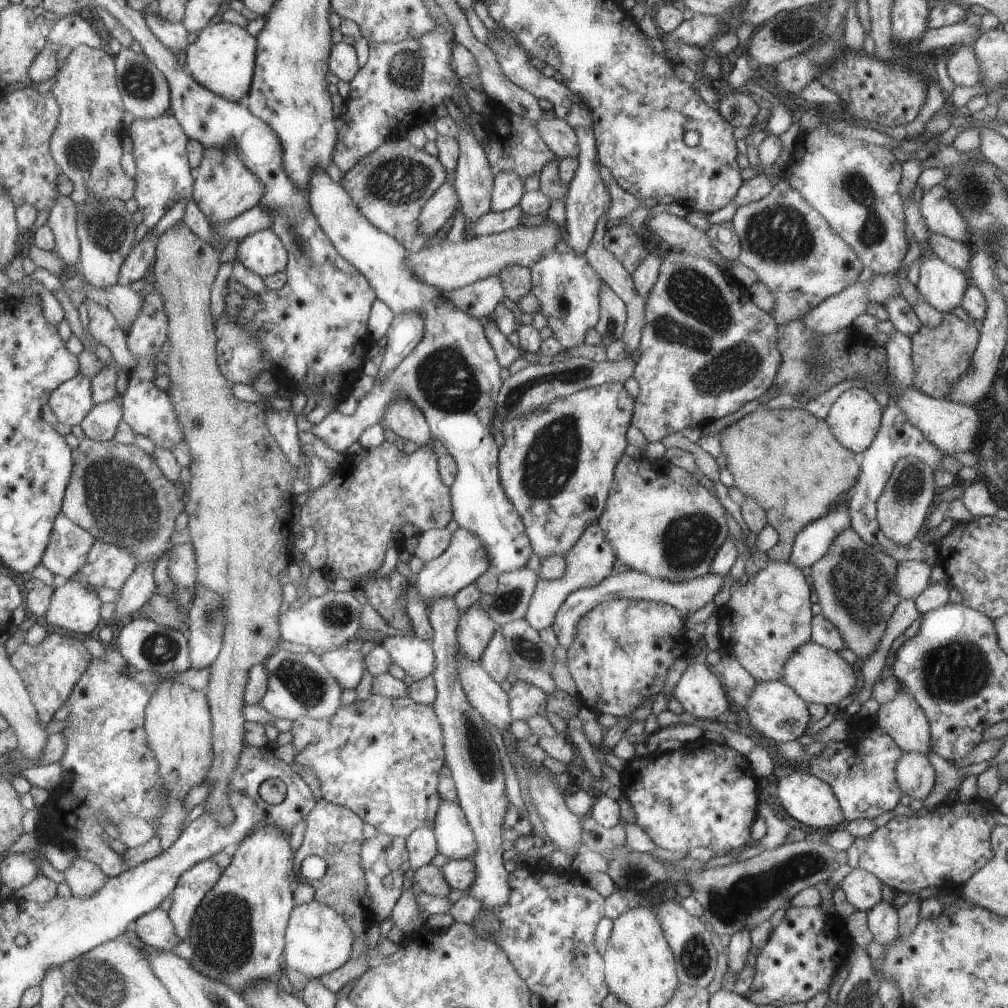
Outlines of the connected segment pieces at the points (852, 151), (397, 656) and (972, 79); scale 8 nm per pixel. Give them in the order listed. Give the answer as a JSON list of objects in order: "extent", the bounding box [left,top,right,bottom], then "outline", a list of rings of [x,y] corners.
[{"extent":[786,123,908,275],"outline":[[[827,123],[812,132],[804,134],[798,141],[791,157],[786,162],[790,174],[788,182],[799,190],[802,198],[828,221],[832,230],[839,234],[858,255],[863,266],[871,268],[876,275],[896,273],[902,267],[902,260],[908,252],[905,226],[904,202],[899,193],[902,165],[886,146],[878,146],[866,141],[843,140],[828,131]]]},{"extent":[380,635,436,680],"outline":[[[418,635],[389,636],[380,644],[390,654],[393,662],[414,680],[422,680],[432,674],[436,663],[434,649],[429,642],[418,638]]]},{"extent":[947,45,982,86],"outline":[[[964,45],[957,48],[947,60],[947,74],[955,86],[979,84],[982,72],[974,49]]]}]

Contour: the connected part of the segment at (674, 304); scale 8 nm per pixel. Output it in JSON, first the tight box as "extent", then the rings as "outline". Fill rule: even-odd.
{"extent":[631,249,782,441],"outline":[[[671,249],[663,254],[660,265],[660,274],[656,284],[652,287],[650,294],[645,299],[647,307],[645,310],[646,326],[641,336],[639,348],[641,356],[635,365],[633,378],[639,383],[640,392],[635,398],[633,417],[631,424],[641,430],[648,441],[662,440],[665,436],[676,431],[682,431],[688,426],[697,426],[702,429],[712,421],[718,420],[723,416],[728,416],[732,412],[740,410],[746,402],[756,400],[775,384],[775,378],[782,362],[780,351],[778,350],[777,322],[775,318],[766,311],[760,309],[752,300],[748,290],[738,285],[729,273],[723,271],[711,260],[693,255],[682,250]]]}

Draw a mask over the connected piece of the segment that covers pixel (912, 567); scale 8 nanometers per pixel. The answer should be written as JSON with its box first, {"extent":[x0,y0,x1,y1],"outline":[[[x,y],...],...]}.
{"extent":[895,561,931,601],"outline":[[[902,561],[895,574],[895,589],[901,599],[913,601],[929,586],[931,568],[924,561]]]}

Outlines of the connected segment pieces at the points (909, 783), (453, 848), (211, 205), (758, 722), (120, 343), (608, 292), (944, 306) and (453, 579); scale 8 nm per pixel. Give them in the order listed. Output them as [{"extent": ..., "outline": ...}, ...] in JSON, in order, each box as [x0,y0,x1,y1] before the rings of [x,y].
[{"extent":[896,753,936,800],"outline":[[[903,753],[896,765],[898,784],[912,800],[924,800],[936,784],[936,771],[926,755]]]},{"extent":[435,801,477,859],"outline":[[[442,801],[435,820],[437,849],[452,859],[473,859],[477,851],[475,832],[459,803]]]},{"extent":[193,145,264,225],"outline":[[[233,145],[226,150],[205,149],[200,167],[193,174],[193,199],[212,225],[231,221],[254,208],[264,194],[261,180],[243,165]]]},{"extent":[745,681,811,743],"outline":[[[758,681],[745,708],[751,725],[760,734],[772,738],[776,743],[797,740],[806,733],[811,722],[808,703],[794,692],[791,686],[780,681]]]},{"extent":[85,300,136,372],"outline":[[[85,300],[88,304],[89,324],[87,332],[99,343],[110,349],[113,360],[125,372],[130,372],[136,366],[135,356],[127,347],[125,333],[114,315],[101,304]]]},{"extent":[595,282,627,346],"outline":[[[603,282],[600,296],[599,323],[595,326],[604,340],[604,346],[623,336],[627,323],[626,303]]]},{"extent":[915,256,968,314],"outline":[[[936,256],[919,262],[920,274],[915,286],[922,294],[923,301],[944,314],[952,313],[955,308],[961,307],[965,290],[968,288],[966,273]]]},{"extent":[416,528,492,606],"outline":[[[459,528],[451,538],[450,546],[438,558],[424,563],[420,573],[416,574],[416,588],[419,597],[429,606],[429,602],[436,597],[453,597],[459,590],[462,590],[488,570],[492,570],[489,564],[489,558],[485,551],[480,537],[466,529]]]}]

